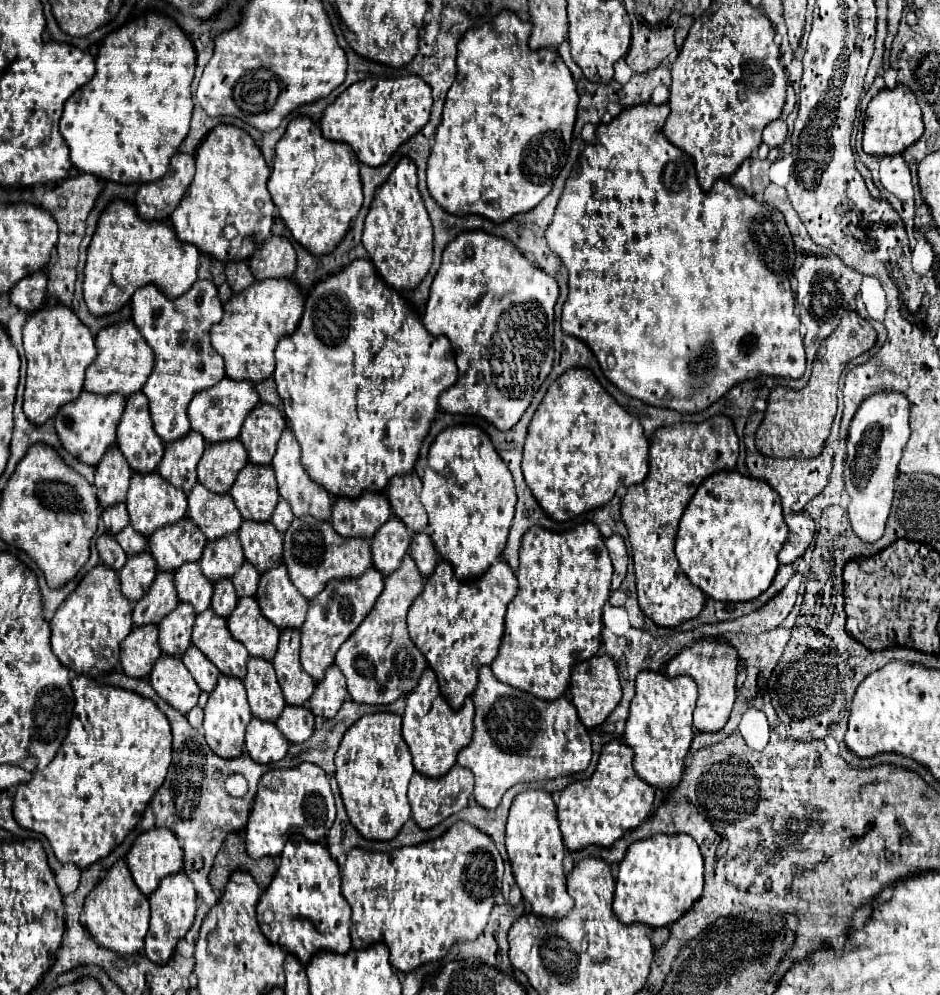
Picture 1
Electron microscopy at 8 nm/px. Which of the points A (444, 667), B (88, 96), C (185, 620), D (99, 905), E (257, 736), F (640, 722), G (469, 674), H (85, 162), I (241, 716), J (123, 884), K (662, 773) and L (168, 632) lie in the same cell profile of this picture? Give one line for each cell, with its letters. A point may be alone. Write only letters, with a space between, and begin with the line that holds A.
A G
B H
C L
D J
E
F K
I

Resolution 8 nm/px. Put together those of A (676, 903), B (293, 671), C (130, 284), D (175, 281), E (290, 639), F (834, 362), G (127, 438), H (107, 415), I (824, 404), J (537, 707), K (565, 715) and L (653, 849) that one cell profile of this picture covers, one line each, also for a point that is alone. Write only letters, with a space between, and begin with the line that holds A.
A L
B E
C D
F I
G
H
J K

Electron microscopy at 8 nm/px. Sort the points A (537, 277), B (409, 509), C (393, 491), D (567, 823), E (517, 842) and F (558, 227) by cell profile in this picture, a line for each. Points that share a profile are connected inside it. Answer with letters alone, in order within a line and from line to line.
A
B C
D
E
F

